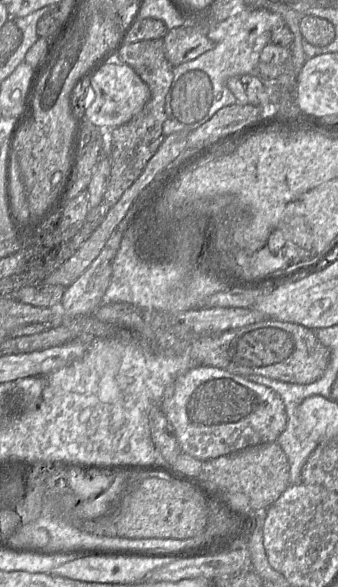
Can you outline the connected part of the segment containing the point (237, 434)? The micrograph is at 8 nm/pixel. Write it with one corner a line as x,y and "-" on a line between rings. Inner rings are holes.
196,366
168,387
161,407
173,427
181,451
201,461
244,448
275,442
285,429
287,414
274,390
213,366

